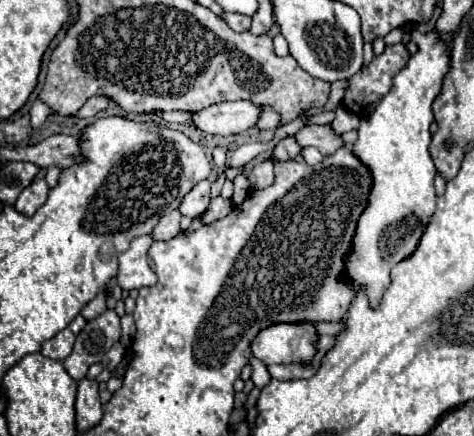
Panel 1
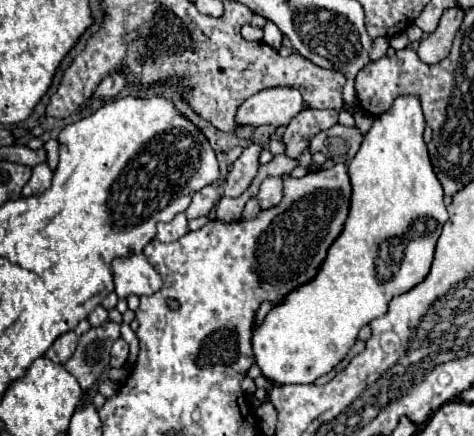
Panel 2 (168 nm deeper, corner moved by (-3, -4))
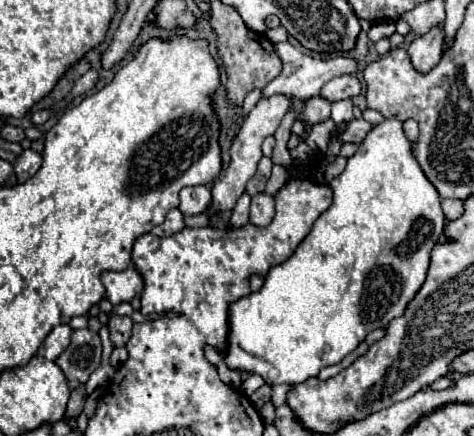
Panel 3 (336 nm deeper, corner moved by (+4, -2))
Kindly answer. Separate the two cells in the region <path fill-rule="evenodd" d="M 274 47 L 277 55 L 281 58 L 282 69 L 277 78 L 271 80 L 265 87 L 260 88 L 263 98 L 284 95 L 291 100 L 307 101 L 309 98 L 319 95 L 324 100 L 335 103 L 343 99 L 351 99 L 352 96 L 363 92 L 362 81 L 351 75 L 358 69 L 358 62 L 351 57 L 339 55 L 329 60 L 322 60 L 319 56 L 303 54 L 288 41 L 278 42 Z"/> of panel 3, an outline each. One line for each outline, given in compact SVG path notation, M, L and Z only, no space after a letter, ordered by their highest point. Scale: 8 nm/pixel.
M288 41L278 42L274 47L277 55L281 58L282 69L277 78L271 80L265 87L260 88L263 98L270 98L273 95L284 95L291 100L307 101L309 98L319 95L323 85L329 82L331 78L341 75L351 75L352 72L356 72L358 69L358 62L344 55L332 57L329 60L322 60L319 56L303 54L303 52L299 51L298 48L294 48Z
M341 75L331 78L321 88L319 96L330 103L343 99L351 99L352 96L363 92L363 83L352 75Z

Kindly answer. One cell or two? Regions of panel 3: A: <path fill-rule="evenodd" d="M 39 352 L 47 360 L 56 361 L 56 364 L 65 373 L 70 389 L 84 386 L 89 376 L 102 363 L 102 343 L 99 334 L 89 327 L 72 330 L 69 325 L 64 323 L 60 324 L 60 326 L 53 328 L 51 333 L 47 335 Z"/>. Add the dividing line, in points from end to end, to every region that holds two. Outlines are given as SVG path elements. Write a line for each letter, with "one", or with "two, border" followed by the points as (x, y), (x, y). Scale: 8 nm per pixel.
A: two, border (72, 330), (68, 345), (56, 358), (56, 361)

